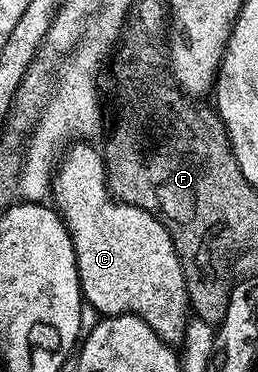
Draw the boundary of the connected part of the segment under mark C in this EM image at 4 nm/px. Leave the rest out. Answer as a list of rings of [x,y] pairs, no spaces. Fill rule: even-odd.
[[[91,142],[73,143],[76,144],[61,159],[59,156],[55,164],[54,174],[50,179],[50,199],[55,210],[60,212],[60,218],[64,220],[72,238],[83,302],[91,307],[93,312],[104,317],[136,315],[146,321],[146,325],[150,325],[150,329],[154,329],[154,333],[158,333],[158,337],[165,343],[179,344],[184,336],[190,308],[182,265],[170,241],[170,233],[149,211],[129,203],[121,203],[114,198],[108,190],[108,172],[104,166],[103,154],[88,144]]]

